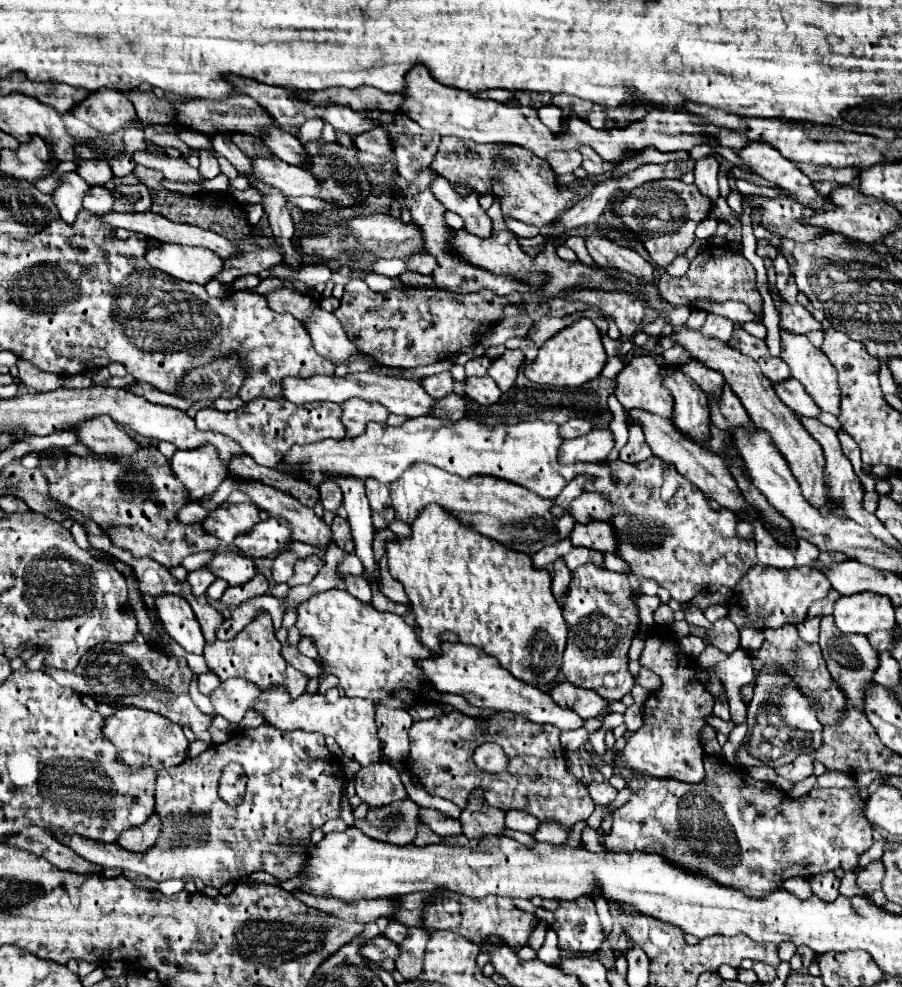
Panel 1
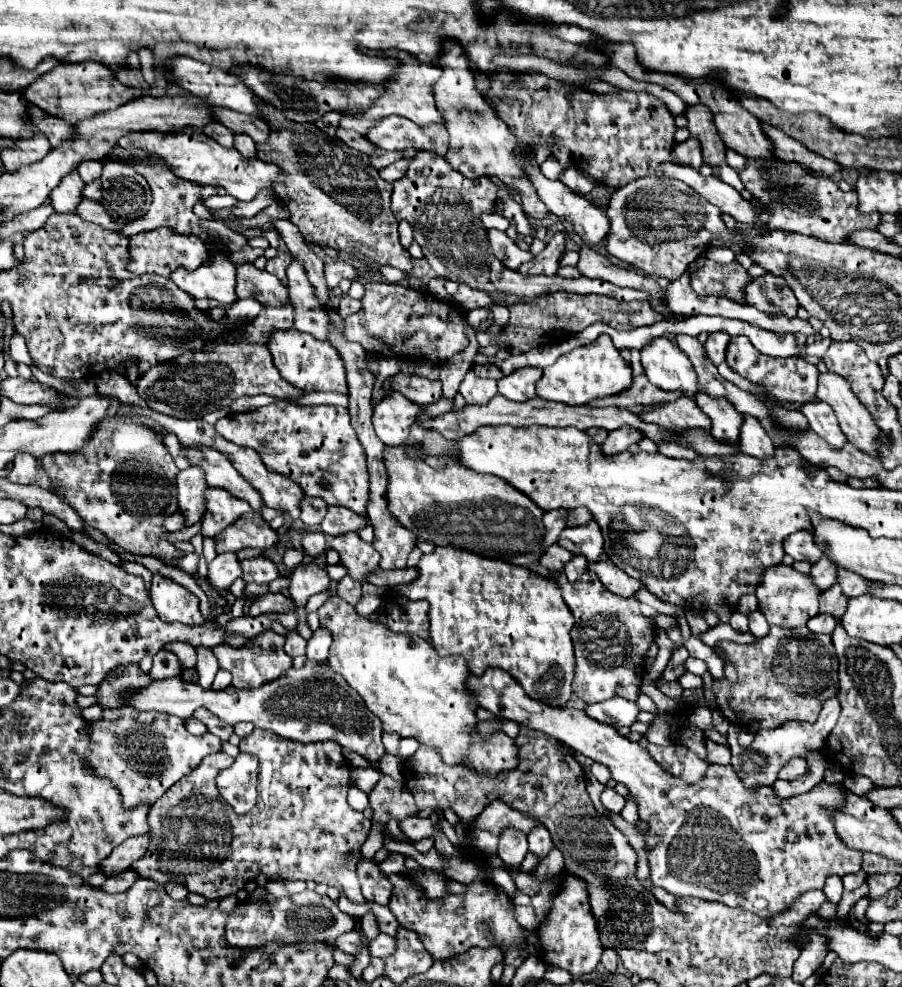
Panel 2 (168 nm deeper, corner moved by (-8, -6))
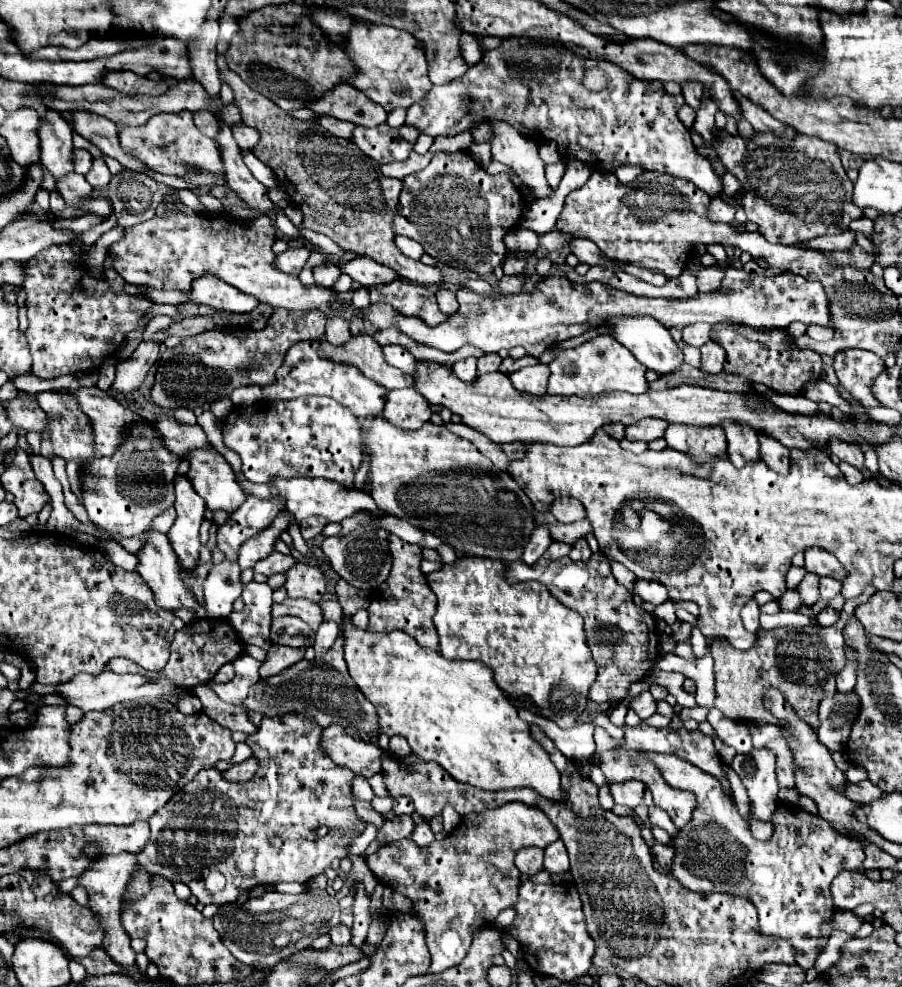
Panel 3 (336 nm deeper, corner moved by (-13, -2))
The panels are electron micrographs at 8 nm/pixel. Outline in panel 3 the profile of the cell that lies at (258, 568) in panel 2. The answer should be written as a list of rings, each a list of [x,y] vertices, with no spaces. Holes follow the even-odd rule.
[[[272,551],[268,557],[264,557],[262,561],[258,561],[254,565],[254,571],[270,577],[274,573],[286,573],[294,563],[296,563],[296,559],[292,555],[282,555],[278,551]]]

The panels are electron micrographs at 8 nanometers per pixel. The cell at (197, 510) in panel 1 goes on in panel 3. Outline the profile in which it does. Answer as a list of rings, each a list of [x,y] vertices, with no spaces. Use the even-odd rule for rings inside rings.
[[[170,507],[170,509],[166,509],[162,515],[158,515],[158,517],[152,521],[152,529],[160,531],[160,533],[168,533],[170,527],[172,527],[172,523],[174,523],[174,519],[176,519],[176,509]]]

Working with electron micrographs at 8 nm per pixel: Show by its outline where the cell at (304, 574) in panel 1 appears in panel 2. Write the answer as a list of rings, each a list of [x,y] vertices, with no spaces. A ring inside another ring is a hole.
[[[309,563],[309,565],[299,565],[293,569],[291,573],[291,585],[289,585],[289,597],[295,601],[297,605],[297,615],[299,615],[299,623],[297,629],[299,633],[309,639],[313,635],[313,631],[307,625],[307,613],[305,613],[305,605],[309,601],[311,595],[321,593],[329,587],[331,579],[329,575],[317,565],[317,563]]]

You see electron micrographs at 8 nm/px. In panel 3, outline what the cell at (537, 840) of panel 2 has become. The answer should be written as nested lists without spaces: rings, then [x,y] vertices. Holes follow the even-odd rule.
[[[560,839],[544,849],[544,869],[550,873],[564,873],[570,869],[568,853]]]

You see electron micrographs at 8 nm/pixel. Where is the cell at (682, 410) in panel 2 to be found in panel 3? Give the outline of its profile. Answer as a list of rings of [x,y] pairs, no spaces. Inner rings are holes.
[[[670,423],[664,439],[668,447],[688,453],[696,463],[706,463],[710,457],[726,457],[726,437],[720,427]]]

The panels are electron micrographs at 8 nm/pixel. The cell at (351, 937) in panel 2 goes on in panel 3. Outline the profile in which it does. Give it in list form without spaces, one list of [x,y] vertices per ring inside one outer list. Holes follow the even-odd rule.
[[[338,925],[338,927],[330,929],[330,937],[332,937],[334,945],[346,945],[346,943],[352,941],[352,935],[350,935],[346,925]]]

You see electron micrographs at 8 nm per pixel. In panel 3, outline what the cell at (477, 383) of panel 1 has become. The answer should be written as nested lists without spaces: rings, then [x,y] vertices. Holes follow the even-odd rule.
[[[468,357],[468,359],[462,359],[458,363],[454,363],[452,371],[456,373],[458,379],[462,379],[464,383],[474,383],[478,373],[476,373],[476,357]]]

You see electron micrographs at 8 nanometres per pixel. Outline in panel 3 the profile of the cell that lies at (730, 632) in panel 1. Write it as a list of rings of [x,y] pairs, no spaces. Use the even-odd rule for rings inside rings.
[[[752,599],[744,605],[742,609],[742,621],[744,621],[744,627],[750,631],[750,633],[756,633],[758,631],[758,617],[760,617],[760,609],[758,609],[758,603]]]

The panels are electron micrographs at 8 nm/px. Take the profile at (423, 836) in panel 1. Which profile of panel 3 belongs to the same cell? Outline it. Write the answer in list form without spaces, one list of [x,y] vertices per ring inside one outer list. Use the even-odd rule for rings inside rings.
[[[422,823],[422,825],[418,825],[418,827],[414,829],[414,833],[412,833],[410,839],[412,839],[418,847],[426,847],[426,845],[430,845],[430,843],[434,841],[434,833],[432,833],[432,829],[430,829],[428,823]]]

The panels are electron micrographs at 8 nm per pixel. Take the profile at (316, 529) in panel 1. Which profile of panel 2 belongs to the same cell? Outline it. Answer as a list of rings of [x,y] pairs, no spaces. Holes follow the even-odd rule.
[[[183,449],[185,457],[189,459],[191,465],[199,465],[205,473],[205,481],[211,487],[221,487],[227,489],[229,493],[233,493],[235,497],[247,501],[255,511],[263,509],[263,501],[261,495],[249,485],[249,481],[245,481],[231,465],[231,461],[217,453],[215,449]]]

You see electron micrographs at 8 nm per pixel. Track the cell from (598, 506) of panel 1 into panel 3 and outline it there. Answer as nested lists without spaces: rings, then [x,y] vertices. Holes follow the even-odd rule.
[[[558,499],[558,501],[554,501],[550,511],[554,513],[554,517],[560,523],[574,523],[574,521],[586,517],[586,509],[576,499]]]

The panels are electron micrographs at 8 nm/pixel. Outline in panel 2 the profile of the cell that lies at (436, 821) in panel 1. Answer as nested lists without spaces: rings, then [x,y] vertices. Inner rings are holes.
[[[407,817],[405,821],[399,821],[399,829],[401,829],[401,833],[405,833],[407,841],[411,841],[411,843],[433,835],[431,821],[429,819],[419,819],[419,817]]]

